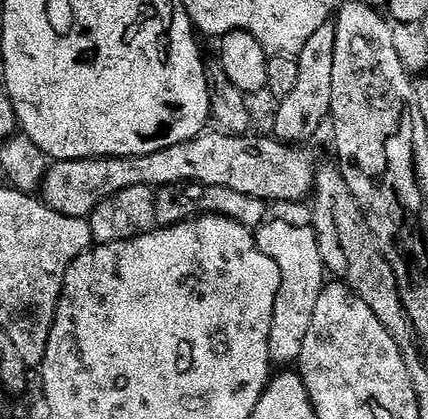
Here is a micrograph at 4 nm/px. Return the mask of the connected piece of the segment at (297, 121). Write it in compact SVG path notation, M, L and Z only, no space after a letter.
M334 21L323 23L321 28L315 31L298 52L297 74L291 90L282 100L273 122L272 133L278 141L290 144L303 144L321 126L323 120L330 117L331 91L334 79L335 36L337 26Z

